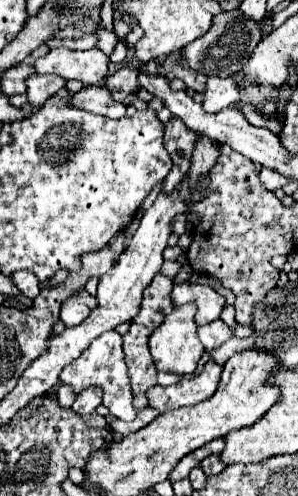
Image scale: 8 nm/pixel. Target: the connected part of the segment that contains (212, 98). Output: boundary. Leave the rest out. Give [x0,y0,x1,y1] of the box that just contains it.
[203,75,245,111]

